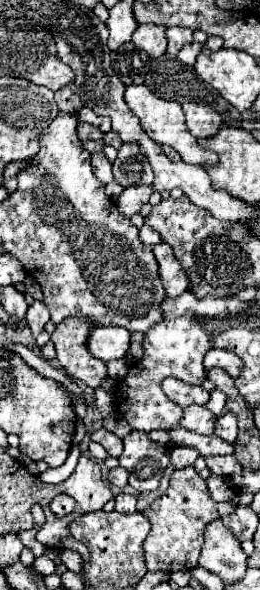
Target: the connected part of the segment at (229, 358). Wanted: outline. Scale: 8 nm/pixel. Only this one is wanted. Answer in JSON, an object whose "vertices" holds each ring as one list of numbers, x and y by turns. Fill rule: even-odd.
{"vertices":[[212,348,206,354,206,358,204,358,204,370,208,372,212,368,222,368,226,374,236,378,242,372,242,360,234,352,230,352,230,350]]}

